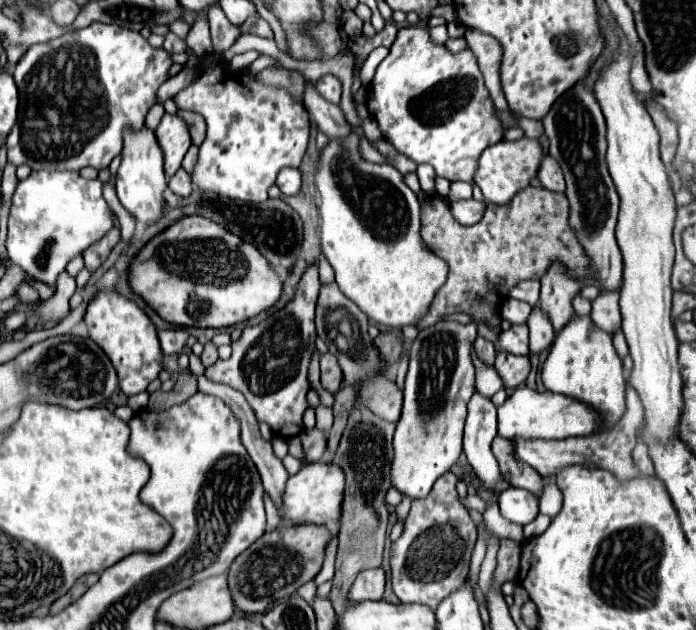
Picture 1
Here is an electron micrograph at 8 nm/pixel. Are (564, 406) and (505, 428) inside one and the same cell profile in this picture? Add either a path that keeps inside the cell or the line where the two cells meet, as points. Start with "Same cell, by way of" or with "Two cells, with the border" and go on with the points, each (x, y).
Same cell, by way of (514, 417)

